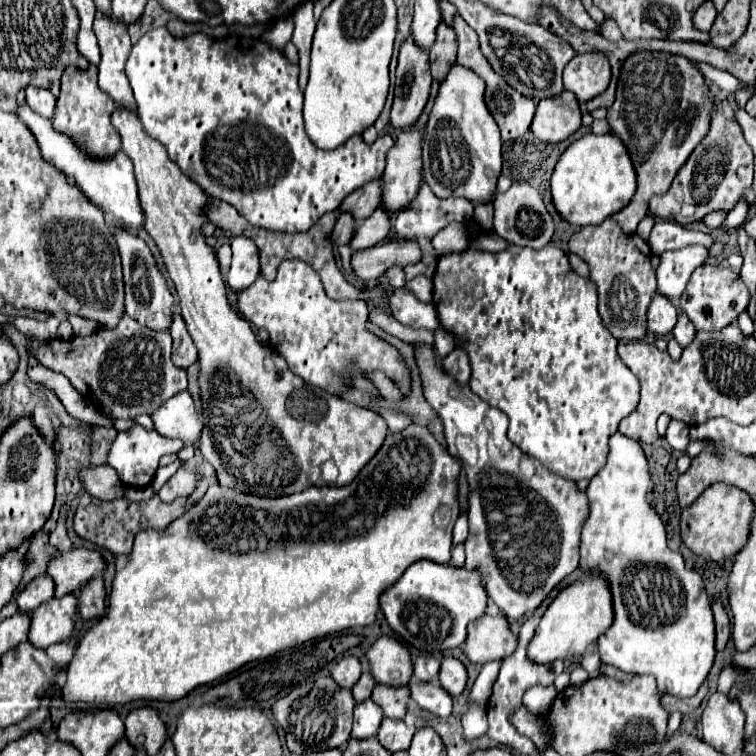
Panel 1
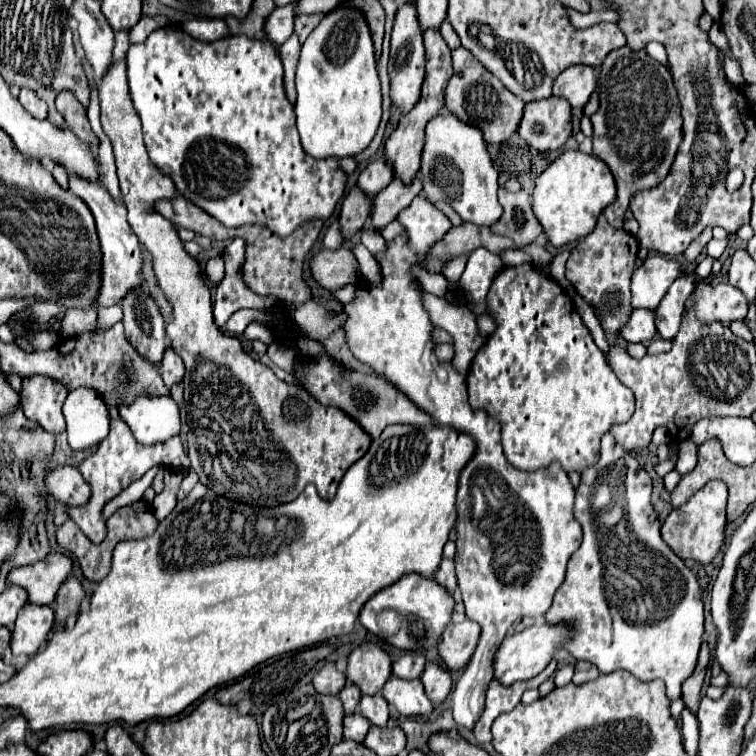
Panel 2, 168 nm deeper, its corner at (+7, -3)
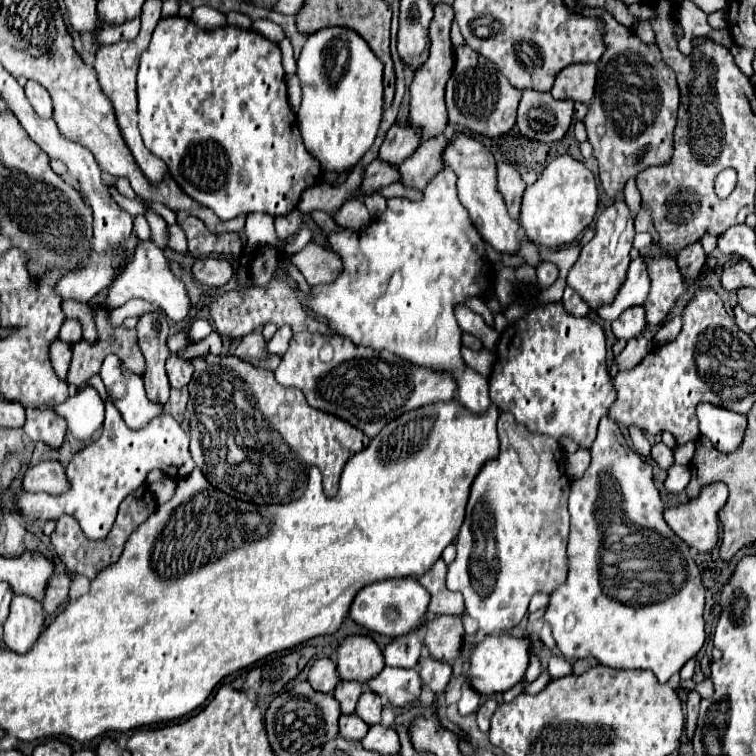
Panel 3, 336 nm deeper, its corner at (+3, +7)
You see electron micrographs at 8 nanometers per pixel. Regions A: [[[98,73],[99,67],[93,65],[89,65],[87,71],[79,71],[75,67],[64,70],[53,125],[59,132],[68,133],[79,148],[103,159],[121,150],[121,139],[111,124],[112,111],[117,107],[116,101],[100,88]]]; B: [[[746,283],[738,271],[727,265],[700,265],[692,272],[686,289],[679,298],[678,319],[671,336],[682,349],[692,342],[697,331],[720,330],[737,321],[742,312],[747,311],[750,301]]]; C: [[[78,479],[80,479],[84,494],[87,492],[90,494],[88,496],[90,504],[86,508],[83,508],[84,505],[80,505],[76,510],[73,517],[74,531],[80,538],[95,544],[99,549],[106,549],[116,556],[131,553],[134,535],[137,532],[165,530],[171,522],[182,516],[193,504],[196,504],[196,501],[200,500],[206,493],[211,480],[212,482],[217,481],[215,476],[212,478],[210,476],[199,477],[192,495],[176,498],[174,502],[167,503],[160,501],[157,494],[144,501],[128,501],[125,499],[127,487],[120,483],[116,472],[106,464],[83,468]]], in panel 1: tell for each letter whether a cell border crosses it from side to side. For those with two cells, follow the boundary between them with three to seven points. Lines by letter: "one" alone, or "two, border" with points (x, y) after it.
A: one
B: two, border (679, 311), (681, 310), (687, 316), (697, 330)
C: two, border (124, 498), (118, 497), (108, 502), (97, 498), (90, 499)

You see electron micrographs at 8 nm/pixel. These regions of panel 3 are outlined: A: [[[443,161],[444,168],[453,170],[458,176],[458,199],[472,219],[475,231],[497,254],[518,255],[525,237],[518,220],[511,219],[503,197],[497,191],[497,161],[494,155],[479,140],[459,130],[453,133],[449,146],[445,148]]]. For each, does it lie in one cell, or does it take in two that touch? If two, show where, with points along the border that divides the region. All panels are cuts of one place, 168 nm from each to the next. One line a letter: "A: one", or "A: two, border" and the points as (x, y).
A: one

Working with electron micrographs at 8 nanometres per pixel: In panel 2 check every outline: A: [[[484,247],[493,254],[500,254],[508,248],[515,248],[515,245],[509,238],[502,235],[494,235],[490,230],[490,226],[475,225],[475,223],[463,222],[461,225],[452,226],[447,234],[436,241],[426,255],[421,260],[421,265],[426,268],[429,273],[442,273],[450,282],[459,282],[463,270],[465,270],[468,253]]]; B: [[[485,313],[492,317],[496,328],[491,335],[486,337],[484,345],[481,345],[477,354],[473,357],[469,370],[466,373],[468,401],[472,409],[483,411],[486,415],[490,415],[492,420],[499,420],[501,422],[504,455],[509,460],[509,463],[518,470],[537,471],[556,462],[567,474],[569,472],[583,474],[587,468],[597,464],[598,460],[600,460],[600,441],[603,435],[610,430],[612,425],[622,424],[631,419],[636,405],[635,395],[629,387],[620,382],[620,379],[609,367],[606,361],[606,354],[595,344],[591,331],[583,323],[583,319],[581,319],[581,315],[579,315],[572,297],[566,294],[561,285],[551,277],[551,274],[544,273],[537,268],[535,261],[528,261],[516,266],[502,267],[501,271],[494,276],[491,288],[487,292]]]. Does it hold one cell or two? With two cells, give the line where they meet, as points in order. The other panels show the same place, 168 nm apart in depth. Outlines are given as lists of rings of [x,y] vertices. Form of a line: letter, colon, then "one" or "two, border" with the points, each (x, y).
A: two, border (467, 255), (453, 256), (440, 272)
B: one

